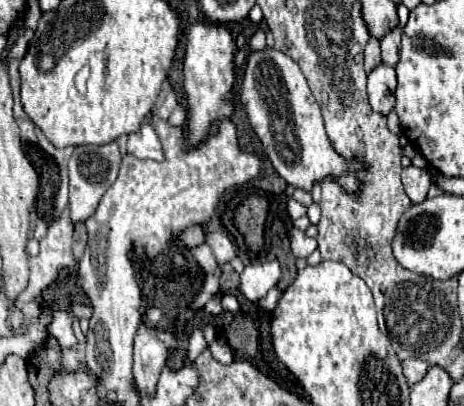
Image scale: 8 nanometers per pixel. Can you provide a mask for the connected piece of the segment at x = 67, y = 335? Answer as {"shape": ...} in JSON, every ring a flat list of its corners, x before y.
{"shape":[[65,310,53,312,51,324,47,324,47,336,55,336,61,346,73,346,77,342,77,338,73,336,73,330,71,330,69,314]]}

